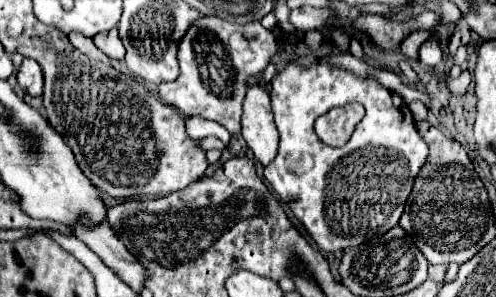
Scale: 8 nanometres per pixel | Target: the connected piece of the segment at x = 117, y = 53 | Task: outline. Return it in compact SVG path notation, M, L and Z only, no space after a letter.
M117 27L95 35L93 41L107 57L111 57L111 59L123 59L125 57L125 47L123 47L123 43L119 39L119 29Z

